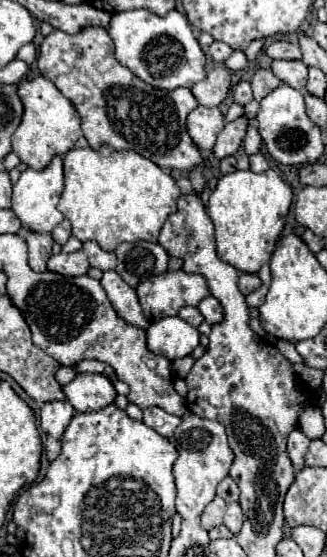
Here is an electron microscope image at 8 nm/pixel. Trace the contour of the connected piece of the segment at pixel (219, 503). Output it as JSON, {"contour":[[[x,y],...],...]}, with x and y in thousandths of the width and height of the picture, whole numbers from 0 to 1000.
{"contour":[[[654,892],[654,896],[648,896],[636,907],[630,907],[624,921],[612,925],[618,946],[624,946],[630,953],[642,953],[648,946],[667,946],[667,943],[679,943],[685,914],[691,914],[691,903],[685,903],[673,892]]]}

